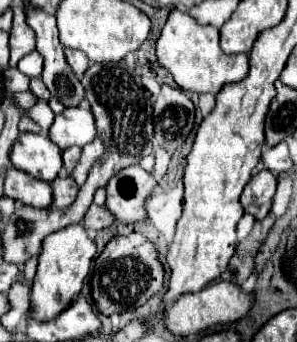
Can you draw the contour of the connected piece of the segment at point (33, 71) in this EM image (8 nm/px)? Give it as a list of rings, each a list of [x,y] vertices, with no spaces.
[[[37,51],[25,55],[19,63],[17,63],[17,69],[21,73],[25,73],[27,77],[39,77],[41,75],[41,69],[43,69],[43,59]]]

